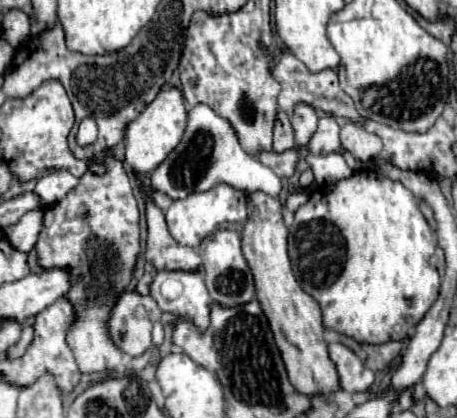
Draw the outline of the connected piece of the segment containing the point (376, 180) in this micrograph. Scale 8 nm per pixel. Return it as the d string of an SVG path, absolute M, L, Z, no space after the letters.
M359 170L327 188L315 188L309 202L295 212L295 220L289 228L293 274L301 288L319 302L325 328L333 328L335 332L367 344L405 338L433 306L439 296L439 272L429 258L435 248L437 238L411 190L373 170Z

